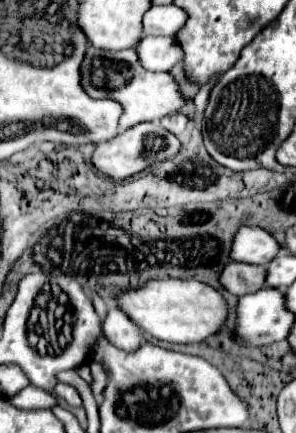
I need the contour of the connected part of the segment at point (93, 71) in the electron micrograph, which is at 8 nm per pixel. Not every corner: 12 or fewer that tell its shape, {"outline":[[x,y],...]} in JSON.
{"outline":[[88,47],[82,89],[124,109],[120,127],[184,105],[170,73],[140,67],[134,49]]}

